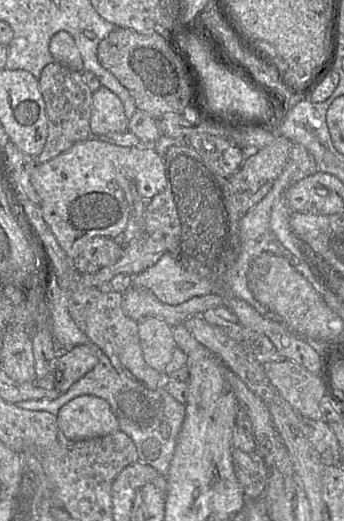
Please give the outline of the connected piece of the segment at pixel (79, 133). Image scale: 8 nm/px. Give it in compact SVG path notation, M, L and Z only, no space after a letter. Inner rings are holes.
M56 61L47 64L38 78L47 117L47 137L37 163L46 162L68 150L75 143L90 138L90 107L92 93L82 78L82 72Z

